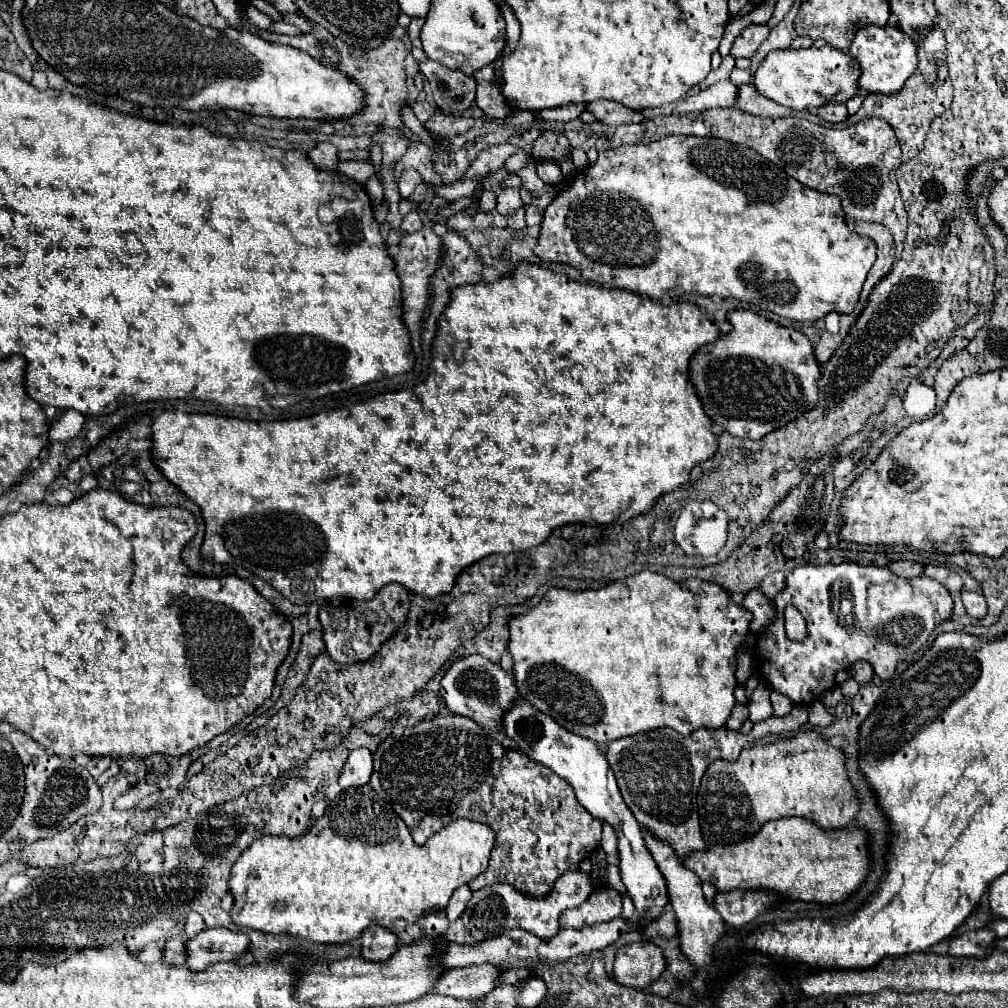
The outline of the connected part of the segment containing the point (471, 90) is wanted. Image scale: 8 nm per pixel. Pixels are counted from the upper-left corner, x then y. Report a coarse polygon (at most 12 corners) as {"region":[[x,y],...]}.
{"region":[[434,60],[420,62],[440,110],[472,106],[476,80]]}

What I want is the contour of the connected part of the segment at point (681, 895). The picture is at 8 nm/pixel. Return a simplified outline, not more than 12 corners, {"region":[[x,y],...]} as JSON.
{"region":[[646,846],[668,882],[682,952],[696,966],[714,962],[726,932],[702,882],[674,850]]}

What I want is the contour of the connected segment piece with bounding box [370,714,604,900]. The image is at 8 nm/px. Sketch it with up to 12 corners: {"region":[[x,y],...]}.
{"region":[[466,716],[388,736],[370,786],[416,844],[496,842],[470,890],[546,898],[600,846],[558,774]]}

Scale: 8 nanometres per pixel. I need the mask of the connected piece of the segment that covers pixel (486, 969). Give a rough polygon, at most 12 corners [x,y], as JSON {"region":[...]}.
{"region":[[500,966],[444,970],[432,992],[476,1000],[494,990]]}

